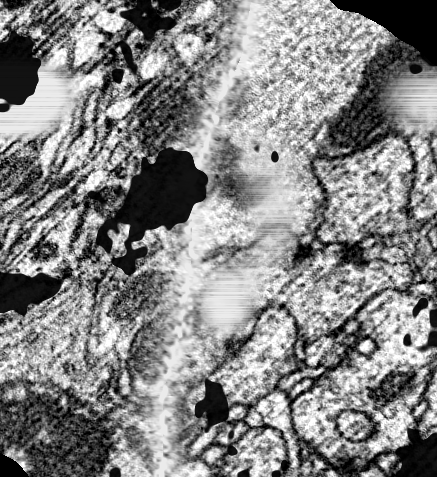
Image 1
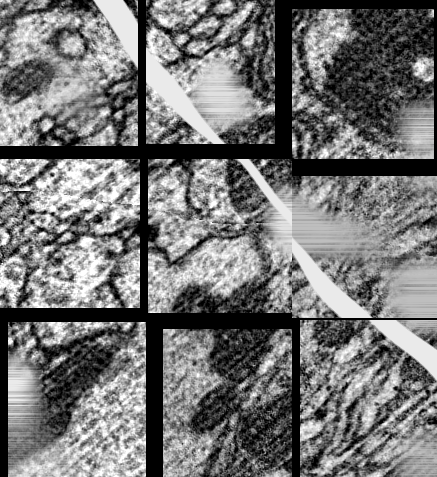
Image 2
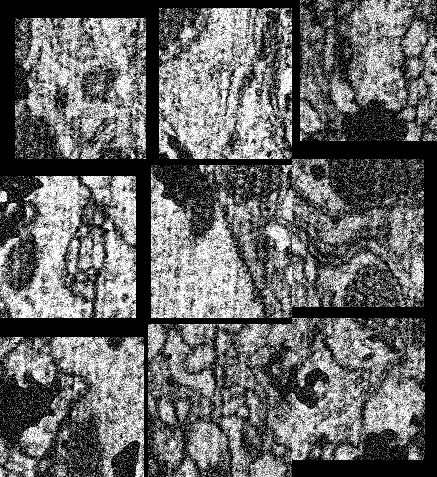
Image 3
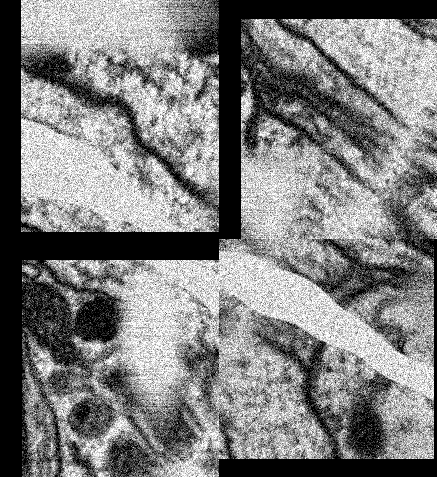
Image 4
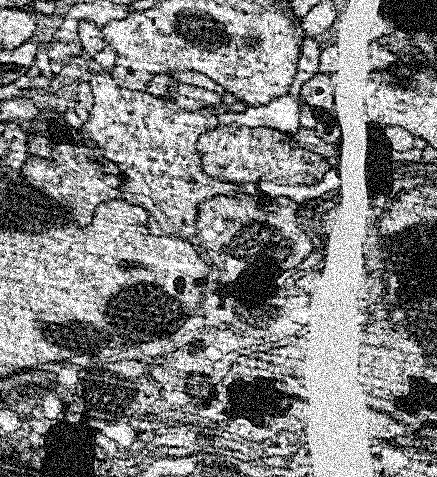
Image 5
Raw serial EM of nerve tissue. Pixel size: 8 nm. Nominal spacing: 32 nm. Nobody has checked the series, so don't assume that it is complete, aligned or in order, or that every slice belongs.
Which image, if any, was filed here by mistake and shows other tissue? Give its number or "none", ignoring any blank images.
4

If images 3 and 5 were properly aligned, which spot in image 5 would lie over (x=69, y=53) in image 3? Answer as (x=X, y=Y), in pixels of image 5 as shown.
(x=234, y=364)

